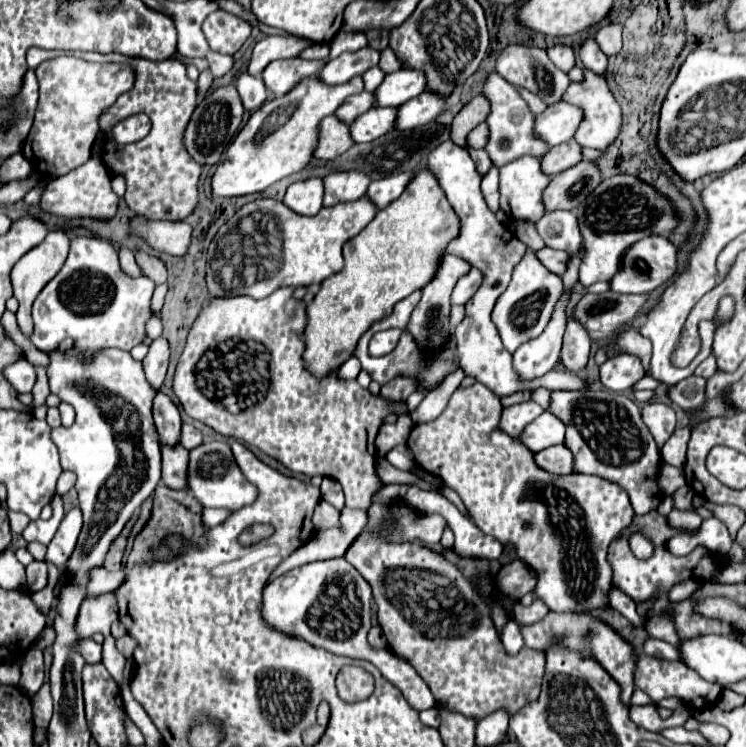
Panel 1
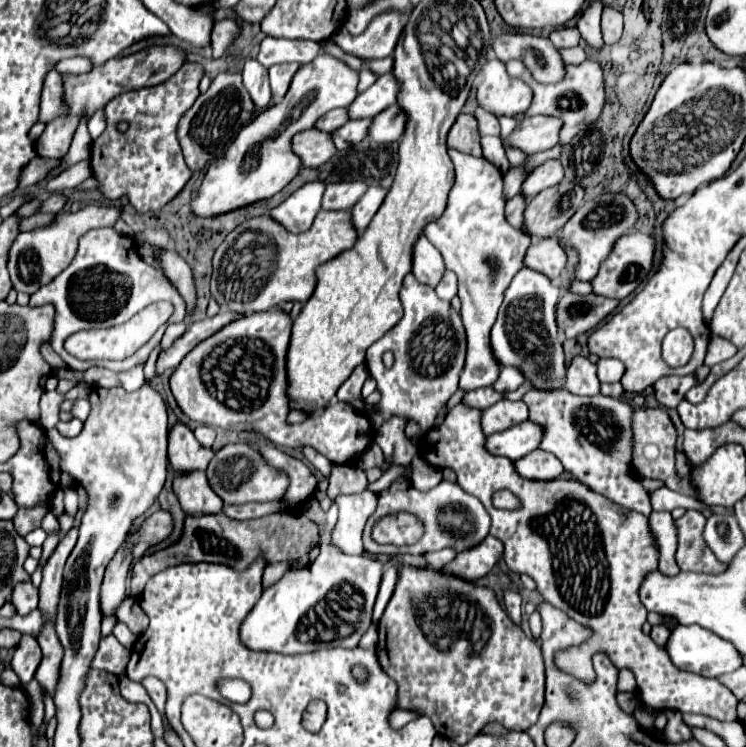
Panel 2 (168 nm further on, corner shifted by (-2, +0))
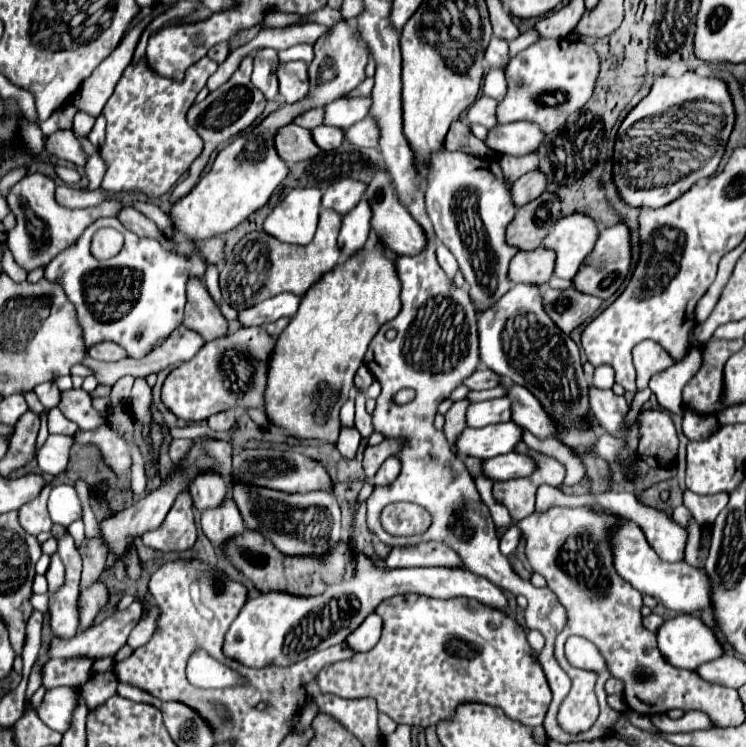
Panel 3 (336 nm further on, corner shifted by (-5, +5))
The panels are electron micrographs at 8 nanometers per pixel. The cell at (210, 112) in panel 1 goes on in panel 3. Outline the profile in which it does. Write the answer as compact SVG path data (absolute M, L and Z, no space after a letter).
M246 56L242 62L240 62L240 68L232 74L232 78L220 86L218 90L210 92L200 104L194 104L190 110L188 110L188 122L192 128L198 130L198 134L202 136L204 140L204 150L202 154L192 162L190 166L190 176L178 184L172 192L172 198L170 202L176 202L180 196L184 196L186 192L190 192L194 188L194 184L198 182L202 170L206 168L212 152L216 152L220 146L224 146L226 142L230 142L234 136L238 136L240 132L244 132L262 112L264 112L264 106L266 106L266 98L264 94L250 82L250 74L252 74L252 58Z

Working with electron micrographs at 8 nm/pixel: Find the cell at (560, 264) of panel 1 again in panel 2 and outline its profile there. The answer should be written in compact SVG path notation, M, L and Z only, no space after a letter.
M547 237L541 241L533 241L525 255L525 267L531 267L543 275L547 275L553 283L559 281L559 275L567 263L563 249L557 245L555 237Z

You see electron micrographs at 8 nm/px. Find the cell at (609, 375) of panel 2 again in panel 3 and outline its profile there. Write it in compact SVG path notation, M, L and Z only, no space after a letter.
M598 366L596 372L594 372L594 378L592 378L592 384L594 388L612 388L614 386L614 372L610 370L610 366Z

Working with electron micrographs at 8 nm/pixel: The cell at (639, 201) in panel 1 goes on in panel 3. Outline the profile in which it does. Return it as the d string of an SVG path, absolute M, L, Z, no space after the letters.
M572 214L560 218L550 234L544 238L542 246L556 252L556 276L572 280L578 266L594 248L594 238L598 236L598 226L590 216Z

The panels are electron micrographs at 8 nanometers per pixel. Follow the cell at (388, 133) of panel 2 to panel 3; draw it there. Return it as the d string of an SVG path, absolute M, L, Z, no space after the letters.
M366 116L362 122L356 122L354 126L346 128L344 140L348 140L354 146L362 146L362 148L378 146L378 130L374 130L374 120Z

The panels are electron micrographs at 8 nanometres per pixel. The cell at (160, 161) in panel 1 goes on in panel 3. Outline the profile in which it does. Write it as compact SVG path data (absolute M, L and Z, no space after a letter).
M206 56L186 70L186 78L182 82L164 78L158 72L154 74L154 70L146 64L146 58L140 58L136 64L130 64L124 70L122 78L118 80L118 84L114 88L114 94L106 102L106 108L102 110L102 114L106 118L106 144L100 148L100 152L108 164L106 176L102 180L104 190L108 190L108 192L136 190L136 192L144 192L148 198L156 198L156 196L162 196L164 192L168 192L176 184L176 180L188 170L188 166L202 152L204 142L198 136L198 132L186 122L186 112L194 104L196 94L206 86L206 80L216 72L216 68L218 68L218 64Z

